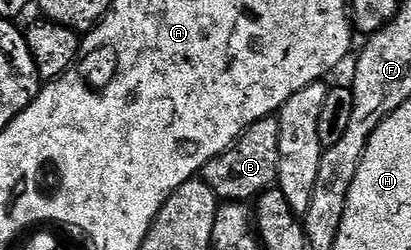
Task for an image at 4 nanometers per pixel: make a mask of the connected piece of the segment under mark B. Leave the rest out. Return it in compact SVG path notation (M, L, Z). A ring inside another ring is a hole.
M270 115L254 122L231 148L215 156L202 170L202 180L221 201L248 202L277 183L280 158L279 122L275 115Z

